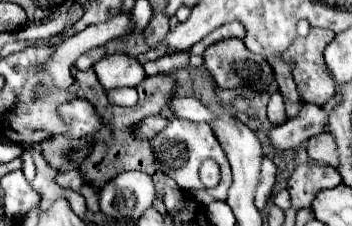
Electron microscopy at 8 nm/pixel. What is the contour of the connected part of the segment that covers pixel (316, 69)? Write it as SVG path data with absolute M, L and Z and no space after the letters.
M311 28L307 38L295 38L287 48L285 58L295 62L293 78L299 86L303 102L325 104L335 94L335 82L325 66L323 50L335 38L331 30Z

